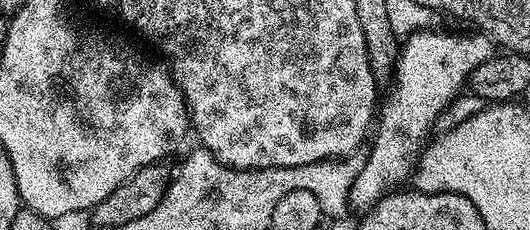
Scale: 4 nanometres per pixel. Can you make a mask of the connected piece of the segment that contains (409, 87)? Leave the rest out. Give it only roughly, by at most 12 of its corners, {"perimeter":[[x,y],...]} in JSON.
{"perimeter":[[419,31],[350,192],[369,211],[413,174],[434,120],[496,46],[442,61],[454,33]]}

